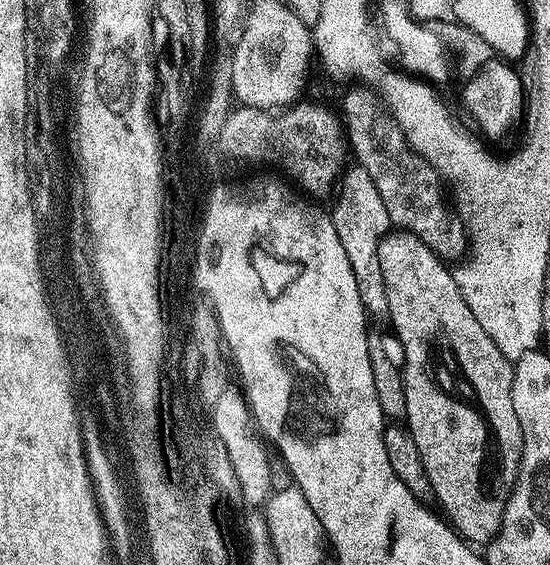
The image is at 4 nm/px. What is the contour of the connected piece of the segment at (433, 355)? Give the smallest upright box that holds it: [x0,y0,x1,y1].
[379,230,523,546]

